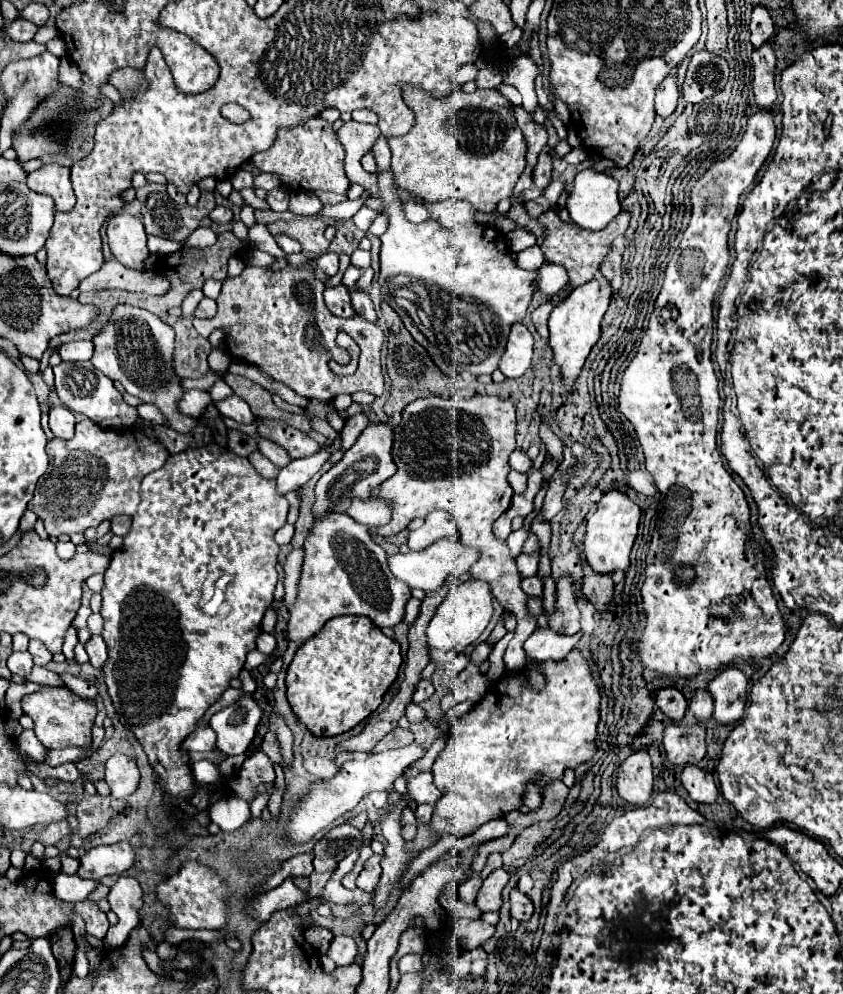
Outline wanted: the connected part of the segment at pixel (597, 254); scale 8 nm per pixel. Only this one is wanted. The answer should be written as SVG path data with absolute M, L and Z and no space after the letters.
M544 211L538 221L546 227L548 231L548 239L542 247L542 253L544 257L550 261L550 263L558 263L558 265L564 265L568 275L570 275L570 281L574 283L574 287L582 285L584 281L590 281L592 277L598 275L598 269L600 269L600 263L602 259L606 257L608 249L610 249L610 243L618 237L618 235L624 235L624 231L628 229L628 221L630 221L630 215L626 211L622 211L618 217L614 217L606 229L602 231L586 231L586 229L580 229L576 225L568 225L564 223L556 211Z

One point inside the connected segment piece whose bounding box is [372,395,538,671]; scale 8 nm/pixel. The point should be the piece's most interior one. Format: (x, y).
(452, 454)

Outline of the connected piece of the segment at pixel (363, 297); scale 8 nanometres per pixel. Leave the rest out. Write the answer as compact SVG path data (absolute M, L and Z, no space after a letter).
M354 289L354 291L350 293L350 297L352 297L352 307L356 309L356 315L358 315L358 317L364 315L366 321L376 321L376 311L374 311L372 299L370 299L370 295L368 295L366 291Z

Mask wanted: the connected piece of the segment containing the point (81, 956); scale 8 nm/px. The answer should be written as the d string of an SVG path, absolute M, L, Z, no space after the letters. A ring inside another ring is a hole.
M76 949L76 955L74 955L74 973L78 977L86 977L86 973L90 971L90 963L88 963L88 957L82 949Z

